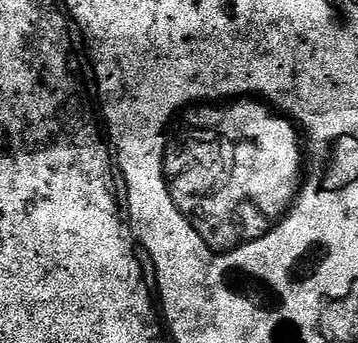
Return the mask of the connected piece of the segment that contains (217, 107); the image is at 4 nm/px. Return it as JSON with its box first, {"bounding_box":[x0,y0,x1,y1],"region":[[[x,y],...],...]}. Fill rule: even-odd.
{"bounding_box":[162,89,314,259],"region":[[[221,89],[199,91],[192,97],[187,97],[183,103],[178,103],[178,107],[174,107],[174,111],[170,111],[170,116],[166,118],[166,123],[162,127],[162,187],[166,187],[167,193],[172,197],[172,201],[176,205],[176,214],[182,215],[182,223],[186,223],[186,227],[190,227],[190,231],[194,231],[198,235],[198,239],[202,239],[202,247],[206,247],[210,259],[226,259],[226,255],[246,251],[246,247],[254,247],[254,243],[262,243],[262,239],[270,239],[270,235],[274,235],[274,231],[279,231],[282,223],[286,223],[286,219],[290,219],[290,215],[294,215],[294,207],[298,207],[298,199],[302,199],[302,191],[306,191],[306,187],[310,184],[310,174],[312,174],[310,163],[314,163],[314,150],[310,147],[310,135],[306,122],[298,119],[298,115],[294,115],[294,111],[282,107],[282,103],[278,103],[278,99],[270,99],[270,95],[262,95],[262,91],[234,91],[234,95],[226,95]]]}

